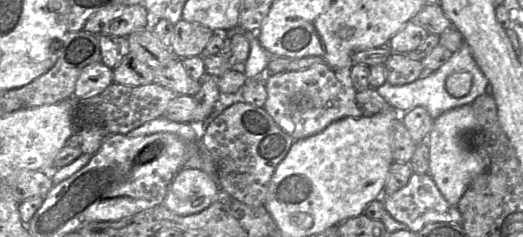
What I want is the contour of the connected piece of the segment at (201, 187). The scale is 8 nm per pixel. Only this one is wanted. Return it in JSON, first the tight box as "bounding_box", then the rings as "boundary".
{"bounding_box":[161,167,220,215],"boundary":[[[185,167],[172,180],[161,205],[179,215],[209,207],[220,190],[216,179],[199,168]]]}

